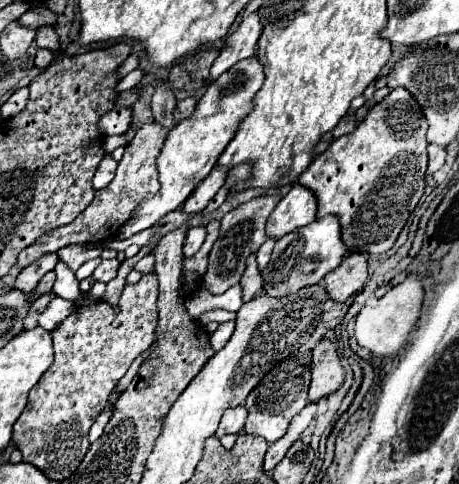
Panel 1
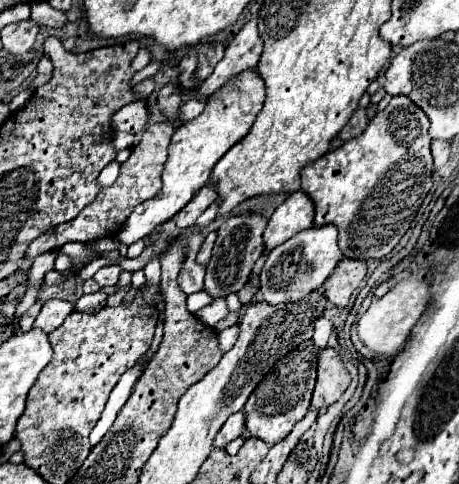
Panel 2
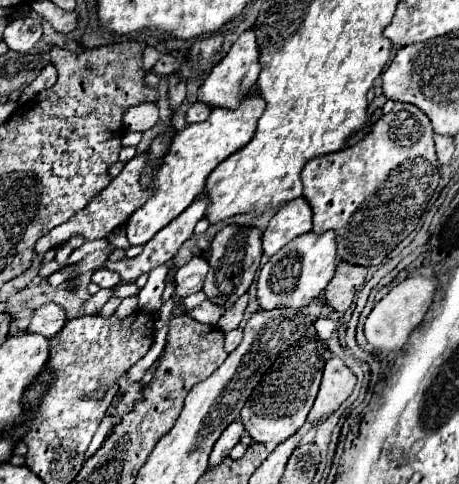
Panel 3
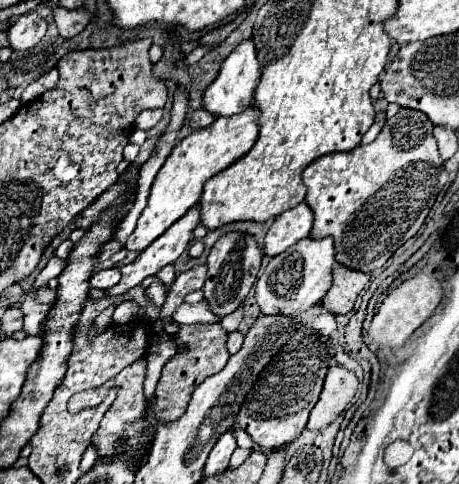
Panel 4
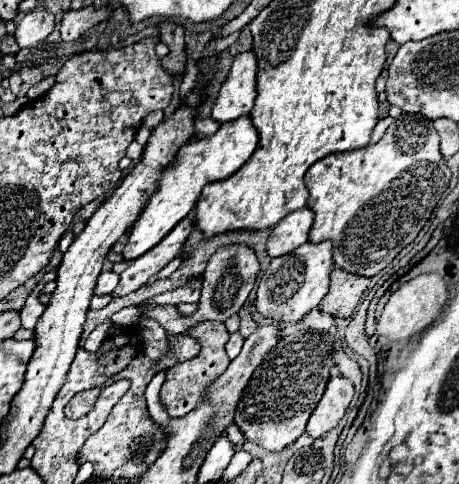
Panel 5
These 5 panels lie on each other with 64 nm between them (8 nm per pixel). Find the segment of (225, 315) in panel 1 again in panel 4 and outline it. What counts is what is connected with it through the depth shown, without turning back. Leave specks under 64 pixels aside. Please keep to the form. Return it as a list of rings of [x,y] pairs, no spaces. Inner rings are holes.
[[[202,300],[198,304],[180,304],[172,316],[178,324],[194,324],[194,322],[216,322],[218,318],[208,310],[208,302]]]

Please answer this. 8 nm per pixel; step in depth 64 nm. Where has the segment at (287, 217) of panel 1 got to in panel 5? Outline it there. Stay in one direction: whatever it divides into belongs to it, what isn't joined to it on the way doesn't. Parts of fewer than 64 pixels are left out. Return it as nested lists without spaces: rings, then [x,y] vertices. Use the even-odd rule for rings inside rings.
[[[300,208],[292,212],[288,218],[280,220],[276,228],[272,228],[270,238],[268,238],[268,254],[270,258],[284,256],[298,248],[300,244],[308,242],[308,232],[312,226],[312,210],[310,208]]]

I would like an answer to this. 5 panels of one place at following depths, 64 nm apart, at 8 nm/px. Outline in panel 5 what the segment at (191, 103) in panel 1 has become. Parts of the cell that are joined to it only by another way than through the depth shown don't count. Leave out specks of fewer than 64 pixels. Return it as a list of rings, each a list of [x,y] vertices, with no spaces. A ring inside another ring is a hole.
[[[198,118],[196,120],[196,134],[198,138],[206,138],[216,134],[216,130],[220,128],[220,124],[216,124],[212,118]]]

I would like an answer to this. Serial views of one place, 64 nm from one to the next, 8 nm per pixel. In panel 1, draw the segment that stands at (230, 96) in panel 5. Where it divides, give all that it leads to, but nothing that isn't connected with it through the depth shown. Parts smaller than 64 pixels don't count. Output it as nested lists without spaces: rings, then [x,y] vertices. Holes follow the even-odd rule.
[[[254,12],[252,16],[244,16],[242,24],[238,26],[238,30],[226,38],[220,56],[216,58],[212,70],[210,70],[210,78],[208,84],[214,82],[220,74],[228,72],[228,68],[232,68],[234,64],[238,64],[240,60],[252,58],[258,54],[258,38],[262,34],[262,24],[258,14]]]

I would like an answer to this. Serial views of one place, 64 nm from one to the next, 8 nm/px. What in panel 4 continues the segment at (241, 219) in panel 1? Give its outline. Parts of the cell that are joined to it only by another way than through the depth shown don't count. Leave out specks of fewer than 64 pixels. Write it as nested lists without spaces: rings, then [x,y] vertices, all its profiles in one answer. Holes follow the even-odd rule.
[[[232,232],[232,234],[222,236],[216,242],[216,246],[210,250],[210,256],[206,260],[208,278],[202,288],[204,300],[208,302],[208,308],[212,310],[214,316],[224,318],[224,316],[232,314],[244,302],[244,298],[248,296],[250,288],[256,282],[256,274],[260,270],[260,260],[262,260],[262,252],[252,236]]]

